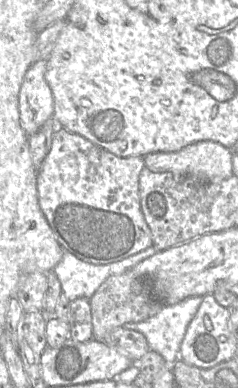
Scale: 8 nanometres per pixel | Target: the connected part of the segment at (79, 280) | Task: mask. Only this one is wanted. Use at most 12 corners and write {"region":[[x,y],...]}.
{"region":[[151,246],[109,264],[64,251],[52,272],[70,302],[90,299],[108,277],[158,251]]}

